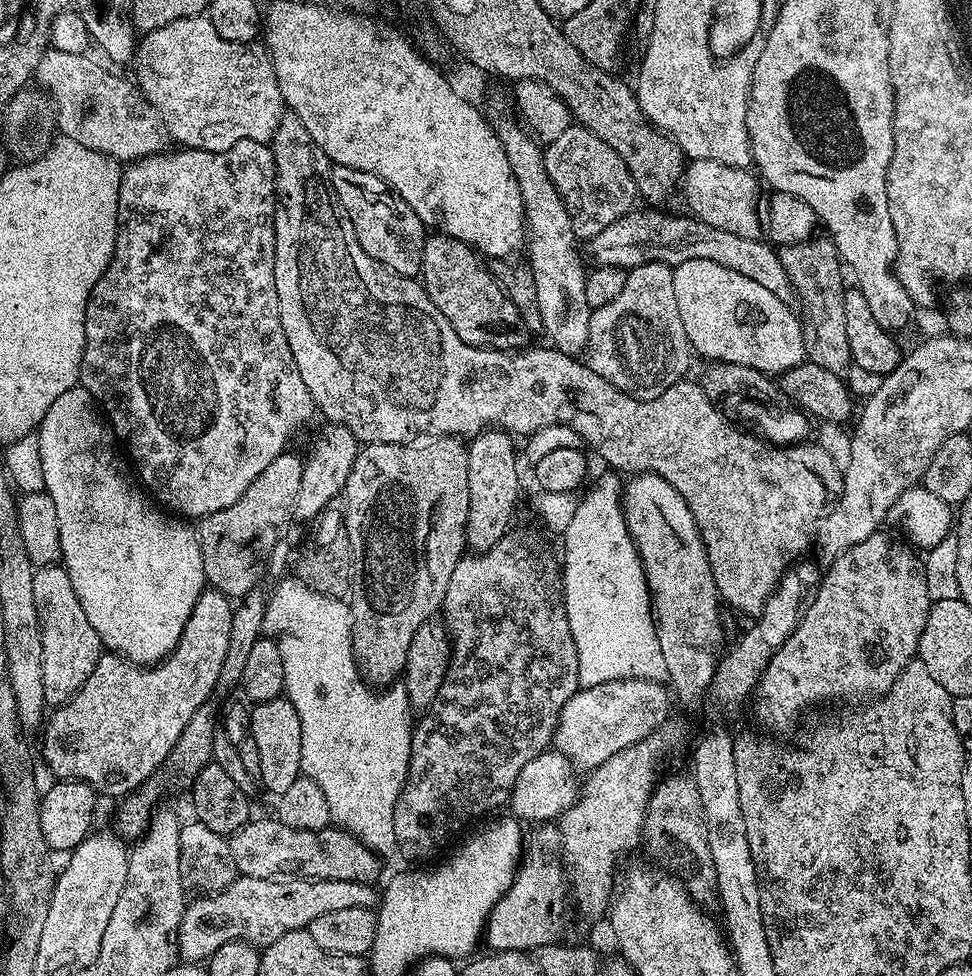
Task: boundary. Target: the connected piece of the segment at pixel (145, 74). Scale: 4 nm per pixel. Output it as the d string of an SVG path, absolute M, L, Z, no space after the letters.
M207 15L178 18L152 32L143 33L136 46L135 64L135 87L147 100L148 107L160 117L165 133L184 148L221 152L243 140L268 144L278 130L280 119L286 115L282 90L267 47L260 42L226 42L226 38L214 30Z

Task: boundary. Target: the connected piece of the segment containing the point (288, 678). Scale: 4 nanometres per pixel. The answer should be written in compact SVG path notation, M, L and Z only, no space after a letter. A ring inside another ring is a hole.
M284 578L277 584L280 585L273 592L269 591L266 596L263 631L271 639L275 640L278 646L278 654L282 654L284 692L286 693L286 699L294 706L294 710L298 710L298 722L302 724L302 769L306 770L307 775L313 777L316 784L324 791L326 806L332 810L333 814L331 823L335 827L343 828L351 836L357 836L359 840L363 840L364 844L372 852L379 853L381 851L380 848L387 848L390 854L395 853L396 839L394 838L394 822L392 819L394 818L394 806L398 802L399 793L404 789L404 783L408 777L412 729L414 727L414 709L406 698L406 690L403 683L393 683L387 690L380 691L373 690L366 683L364 677L361 676L356 668L355 658L352 657L352 610L341 597L322 594L295 578ZM324 712L332 712L332 720L324 720Z

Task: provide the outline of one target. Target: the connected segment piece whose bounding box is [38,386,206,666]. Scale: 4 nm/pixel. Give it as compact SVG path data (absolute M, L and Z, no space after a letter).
M84 387L66 390L46 410L46 418L42 418L38 429L38 446L42 446L44 491L54 498L58 514L62 567L70 574L70 586L74 586L90 626L94 626L101 645L109 653L141 666L160 663L178 646L186 622L206 587L197 529L153 503L130 472L128 477L118 441Z

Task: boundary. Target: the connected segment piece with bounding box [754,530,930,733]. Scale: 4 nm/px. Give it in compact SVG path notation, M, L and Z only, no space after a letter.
M881 530L870 538L862 538L862 542L858 542L856 546L850 546L850 550L846 550L841 556L835 557L832 563L827 565L826 571L821 575L818 587L813 591L808 606L805 608L804 614L798 622L798 626L790 634L790 638L786 638L783 646L770 658L770 662L766 666L764 673L760 675L759 684L756 685L754 693L756 716L766 727L778 732L789 731L788 733L791 733L797 727L797 725L795 726L796 719L811 704L824 704L827 700L860 700L856 702L864 702L869 698L879 698L888 691L888 687L898 678L898 674L902 674L904 667L917 655L919 638L923 632L923 627L926 626L930 605L928 591L926 590L924 566L921 557L903 539L897 538L895 535L892 535L893 537L887 536L886 532Z

